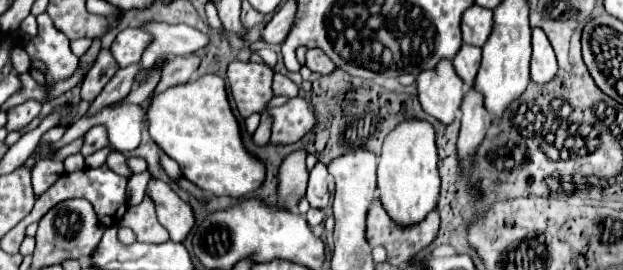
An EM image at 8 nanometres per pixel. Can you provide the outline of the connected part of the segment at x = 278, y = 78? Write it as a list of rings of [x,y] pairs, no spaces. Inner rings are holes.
[[[276,72],[274,74],[274,94],[276,96],[284,94],[288,98],[294,98],[294,96],[298,96],[298,86],[290,78],[286,78],[286,76],[282,76],[282,74]]]

